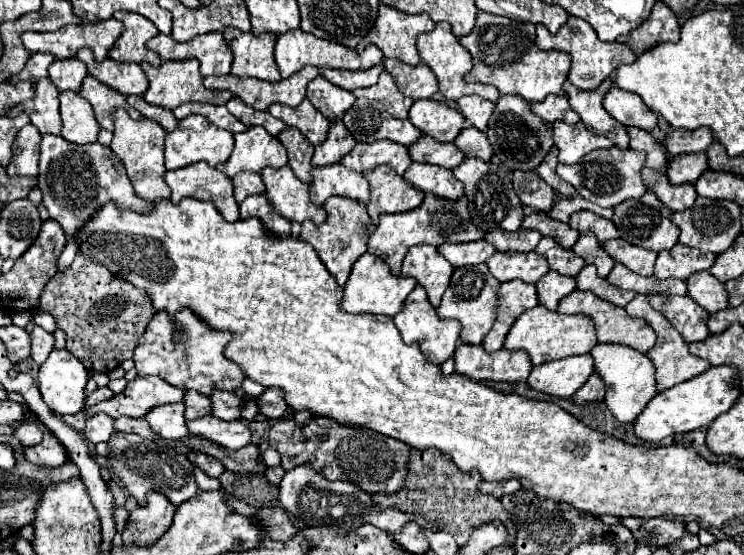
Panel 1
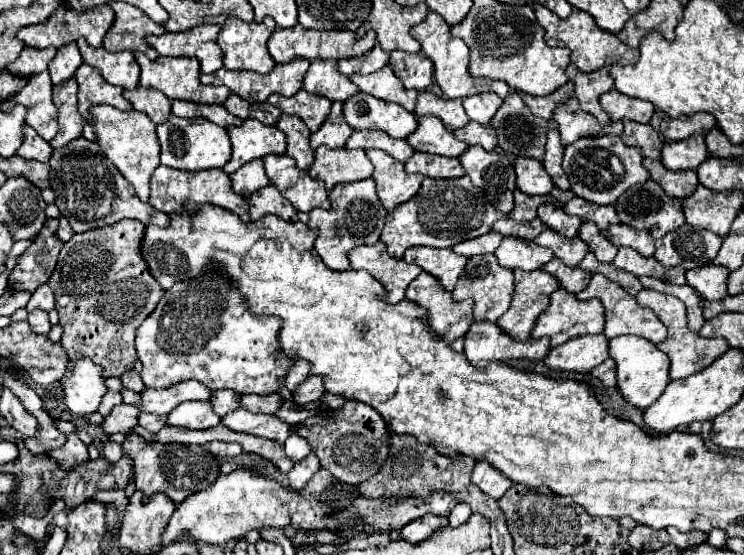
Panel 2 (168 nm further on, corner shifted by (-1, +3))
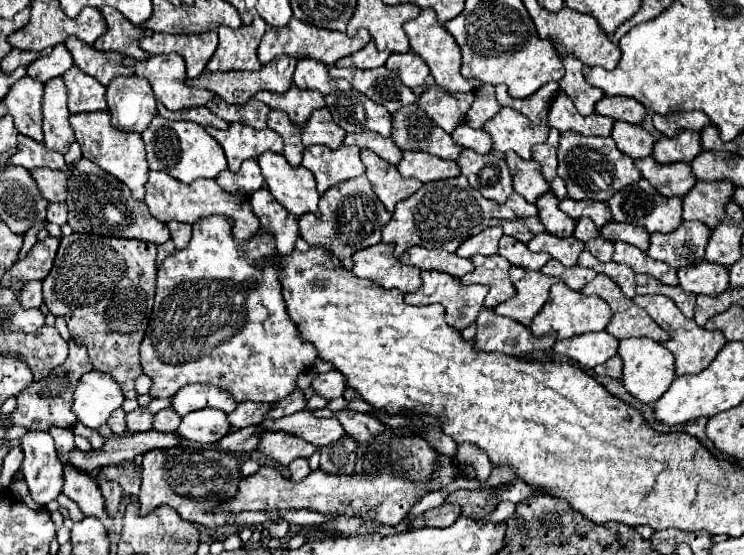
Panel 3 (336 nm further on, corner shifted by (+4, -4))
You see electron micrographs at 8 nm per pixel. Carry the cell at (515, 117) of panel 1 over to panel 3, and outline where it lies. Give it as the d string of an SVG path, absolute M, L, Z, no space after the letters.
M501 108L483 128L493 136L493 150L501 154L513 150L523 160L533 160L533 146L543 144L549 136L549 126L535 126L513 108Z

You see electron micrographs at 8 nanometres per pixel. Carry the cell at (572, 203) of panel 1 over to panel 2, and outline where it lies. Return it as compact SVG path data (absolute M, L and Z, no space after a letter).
M468 175L460 179L424 179L420 191L406 201L404 205L396 207L392 213L386 215L386 223L380 235L380 241L388 245L388 253L392 257L402 259L404 251L408 247L416 245L428 245L428 247L454 247L460 241L480 237L492 229L492 223L500 217L512 217L516 221L532 221L536 215L538 205L542 203L554 203L556 207L562 207L560 201L552 197L528 197L522 191L516 189L514 193L514 209L512 213L500 213L494 209L494 205L484 197L480 189L476 189Z

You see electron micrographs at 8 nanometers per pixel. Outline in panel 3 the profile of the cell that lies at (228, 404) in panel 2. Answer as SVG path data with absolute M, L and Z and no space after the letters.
M239 402L237 408L227 416L231 428L239 430L239 428L247 428L253 424L259 424L259 420L263 420L263 412L267 412L267 408L271 408L271 404L255 404L255 402Z

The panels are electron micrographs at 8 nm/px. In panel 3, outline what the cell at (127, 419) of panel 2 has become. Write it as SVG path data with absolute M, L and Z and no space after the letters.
M137 408L133 412L129 412L125 416L125 424L127 424L127 430L129 432L145 432L145 430L151 430L151 416L149 412L145 412L143 408Z

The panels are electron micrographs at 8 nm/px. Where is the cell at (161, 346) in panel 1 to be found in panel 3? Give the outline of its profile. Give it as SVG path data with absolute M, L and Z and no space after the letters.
M209 216L203 220L197 220L193 224L193 238L189 242L187 248L177 250L175 254L171 254L171 258L165 260L165 264L159 268L157 272L157 290L155 290L155 304L153 304L153 314L145 332L145 338L139 346L141 352L141 368L143 374L147 374L153 380L153 386L149 390L151 398L171 398L179 388L191 384L191 382L203 382L203 384L211 384L217 386L219 390L229 392L229 396L237 402L243 400L251 400L251 402L275 402L275 400L283 400L287 398L291 392L297 390L297 376L305 370L311 368L311 364L315 362L315 348L311 348L311 344L303 344L303 340L299 340L299 332L295 332L295 326L291 324L285 304L283 304L283 296L279 292L279 280L275 276L275 268L263 268L263 272L259 272L257 268L253 268L255 260L265 258L265 256L273 256L275 252L275 242L271 238L271 234L265 232L257 232L255 240L249 240L247 244L235 244L235 240L231 240L231 228L227 228L227 220L219 220L217 216Z

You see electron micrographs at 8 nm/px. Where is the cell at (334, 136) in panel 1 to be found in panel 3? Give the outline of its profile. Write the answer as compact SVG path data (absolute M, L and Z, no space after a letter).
M321 108L319 112L311 114L311 120L301 130L301 138L305 148L313 144L323 144L323 146L329 146L331 150L337 150L343 144L345 132L333 122L329 110Z

